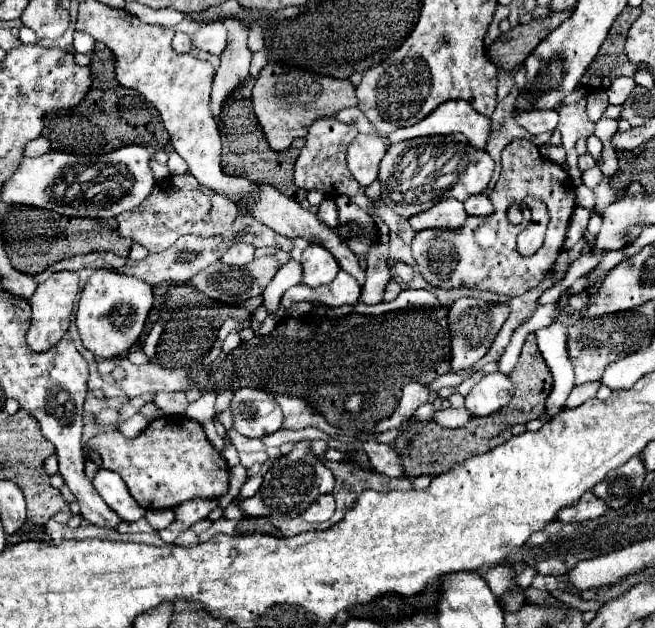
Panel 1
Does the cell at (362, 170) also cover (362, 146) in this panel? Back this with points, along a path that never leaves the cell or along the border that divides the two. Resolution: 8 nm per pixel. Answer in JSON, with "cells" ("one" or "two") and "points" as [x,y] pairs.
{"cells":"one","points":[[364,160]]}

